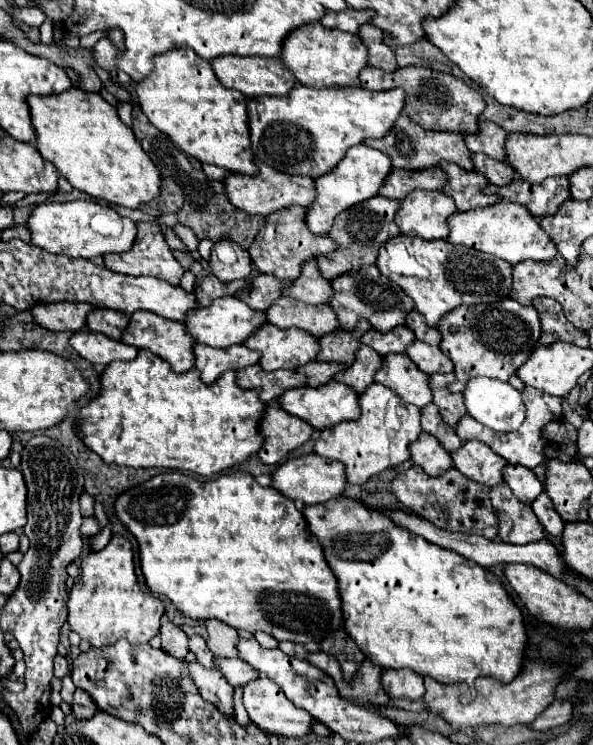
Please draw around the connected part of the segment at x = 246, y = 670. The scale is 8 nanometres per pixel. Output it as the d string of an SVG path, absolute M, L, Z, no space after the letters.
M235 657L235 659L217 659L215 663L219 665L219 669L223 671L223 675L227 677L227 681L233 687L243 687L251 679L259 677L259 673L255 673L255 669L251 665L247 665L247 661L239 659L239 657Z

